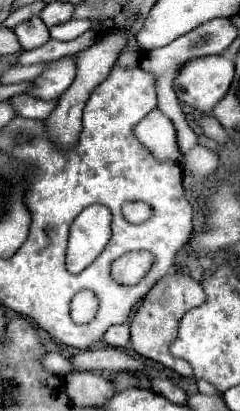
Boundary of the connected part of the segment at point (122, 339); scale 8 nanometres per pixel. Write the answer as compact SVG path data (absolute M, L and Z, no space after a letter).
M130 322L110 326L108 332L104 334L104 342L110 346L116 346L116 348L126 346L130 342Z

